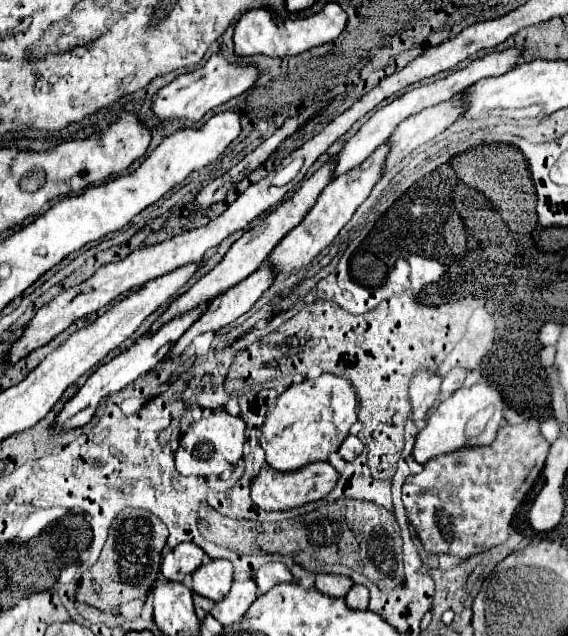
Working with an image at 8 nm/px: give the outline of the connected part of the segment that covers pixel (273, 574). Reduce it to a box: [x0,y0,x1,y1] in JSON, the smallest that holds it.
[254,562,294,594]

